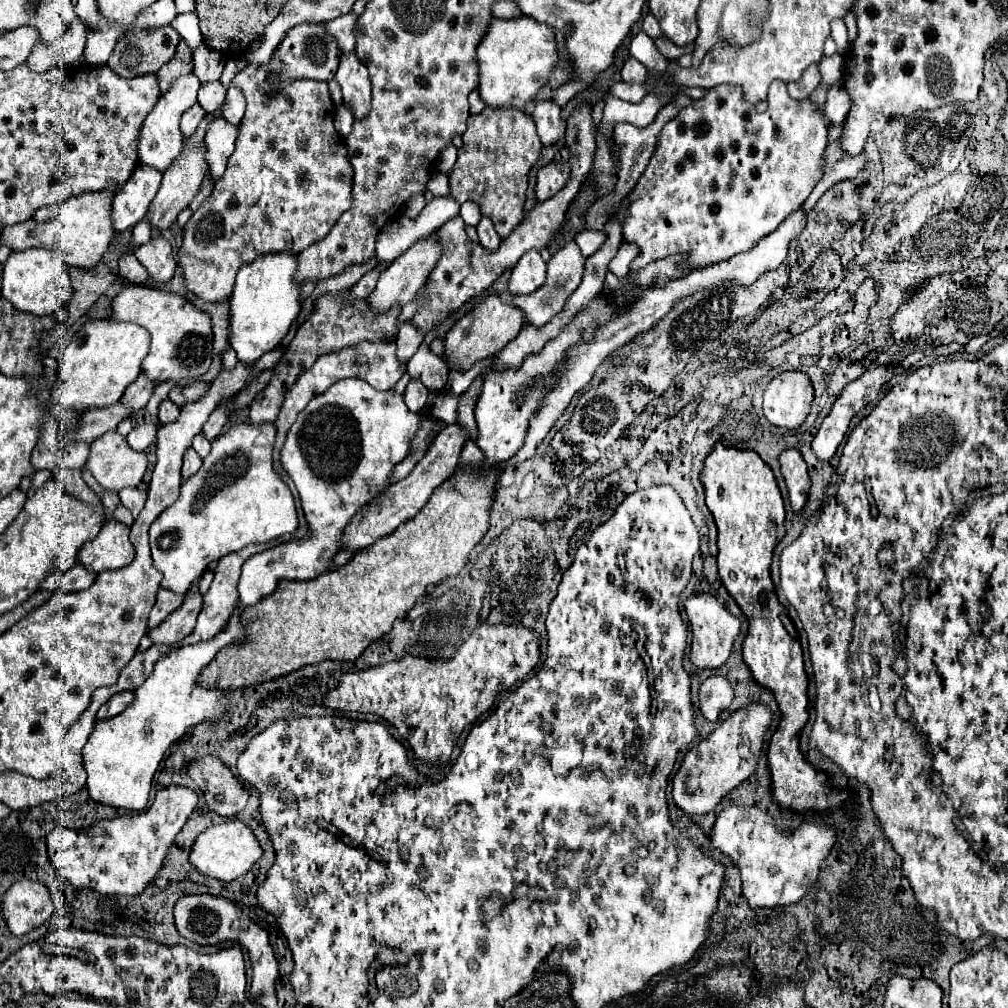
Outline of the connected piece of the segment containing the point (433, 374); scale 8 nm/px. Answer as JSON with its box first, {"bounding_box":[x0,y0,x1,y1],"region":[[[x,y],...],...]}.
{"bounding_box":[407,325,449,391],"region":[[[435,325],[435,329],[431,329],[425,334],[419,351],[407,363],[407,373],[411,375],[411,379],[421,381],[429,391],[441,391],[445,387],[447,375],[449,375],[447,363],[429,351],[429,343],[431,343],[431,339],[436,338],[436,334],[437,325]]]}

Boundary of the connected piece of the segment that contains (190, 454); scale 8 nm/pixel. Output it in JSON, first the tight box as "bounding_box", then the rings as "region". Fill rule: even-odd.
{"bounding_box":[181,447,201,479],"region":[[[189,447],[187,451],[185,451],[185,461],[183,461],[183,469],[181,469],[181,473],[183,473],[183,479],[187,479],[187,477],[191,477],[193,473],[197,473],[199,471],[199,467],[201,467],[201,457],[197,457],[197,453],[195,453],[195,449],[193,447]]]}

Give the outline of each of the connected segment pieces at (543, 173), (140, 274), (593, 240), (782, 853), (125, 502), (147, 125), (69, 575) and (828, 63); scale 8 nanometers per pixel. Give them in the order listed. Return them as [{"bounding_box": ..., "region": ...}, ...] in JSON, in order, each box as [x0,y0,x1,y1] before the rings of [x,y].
[{"bounding_box":[537,161,569,201],"region":[[[551,161],[537,173],[537,199],[545,201],[551,199],[569,179],[569,163],[567,161]]]},{"bounding_box":[119,253,149,285],"region":[[[125,253],[119,257],[119,277],[127,279],[133,285],[143,285],[149,275],[133,253]]]},{"bounding_box":[575,231,607,258],"region":[[[581,231],[577,237],[575,237],[575,243],[579,245],[581,253],[585,258],[593,255],[604,244],[607,236],[604,231]]]},{"bounding_box":[709,807,835,909],"region":[[[725,807],[713,823],[709,841],[711,841],[713,849],[727,855],[733,861],[733,865],[739,867],[741,893],[747,899],[749,907],[757,909],[757,907],[777,907],[777,905],[797,903],[809,891],[809,887],[817,881],[819,865],[831,853],[831,847],[835,843],[835,831],[827,829],[825,825],[805,821],[799,831],[785,835],[773,825],[771,815],[763,813],[757,807]]]},{"bounding_box":[119,489,147,517],"region":[[[121,489],[119,499],[121,499],[121,505],[127,507],[133,513],[133,517],[137,517],[145,505],[147,493],[139,491],[139,489]]]},{"bounding_box":[137,73,199,171],"region":[[[189,73],[177,79],[173,87],[161,95],[157,109],[153,109],[141,125],[141,133],[137,139],[139,163],[149,165],[159,171],[165,171],[169,169],[169,165],[173,165],[173,161],[181,155],[181,149],[183,149],[183,135],[179,131],[179,119],[193,103],[197,103],[197,91],[199,91],[199,79],[193,73]]]},{"bounding_box":[39,565,95,591],"region":[[[75,565],[73,569],[67,569],[65,573],[57,571],[53,575],[49,575],[41,585],[39,589],[41,591],[81,591],[81,589],[87,589],[89,585],[93,585],[95,581],[95,573],[89,573],[87,569],[83,569],[81,565]]]},{"bounding_box":[819,53,843,87],"region":[[[837,53],[833,57],[823,57],[819,61],[821,83],[827,87],[833,87],[841,79],[841,71],[843,71],[843,57]]]}]

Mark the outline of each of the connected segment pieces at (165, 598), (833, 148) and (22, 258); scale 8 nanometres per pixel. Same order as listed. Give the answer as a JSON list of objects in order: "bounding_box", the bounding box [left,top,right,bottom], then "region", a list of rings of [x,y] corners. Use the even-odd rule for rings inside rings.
[{"bounding_box":[149,589,185,629],"region":[[[159,589],[157,603],[153,605],[153,609],[149,613],[149,629],[157,627],[167,615],[171,615],[175,609],[179,609],[181,603],[183,603],[183,599],[185,597],[179,595],[179,593],[173,593],[169,589]]]},{"bounding_box":[803,141,865,213],"region":[[[833,141],[831,145],[827,145],[825,149],[825,173],[821,175],[821,181],[817,181],[817,185],[813,187],[811,195],[805,199],[803,203],[803,211],[809,213],[815,203],[819,201],[819,197],[835,183],[843,181],[843,179],[851,179],[859,173],[859,169],[863,167],[865,155],[857,155],[857,157],[849,157],[845,153],[841,153],[839,149],[839,141]]]},{"bounding_box":[1,249,73,315],"region":[[[25,249],[13,251],[3,263],[3,287],[1,295],[13,303],[17,311],[33,315],[51,315],[59,307],[67,305],[73,297],[73,285],[69,281],[67,265],[49,249]]]}]

